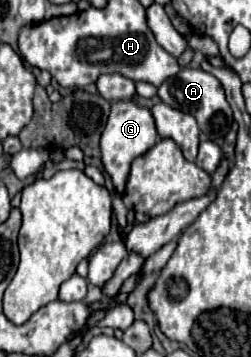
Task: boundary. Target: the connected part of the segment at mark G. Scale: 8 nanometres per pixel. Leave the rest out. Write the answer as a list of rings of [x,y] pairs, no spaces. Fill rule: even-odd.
[[[125,99],[125,101],[115,101],[111,105],[111,113],[107,119],[107,125],[101,133],[101,159],[105,165],[105,171],[111,175],[113,185],[119,193],[123,193],[127,175],[129,175],[129,165],[131,161],[145,153],[147,149],[151,149],[157,141],[157,129],[155,129],[155,121],[153,115],[147,107],[139,105],[133,99]]]

